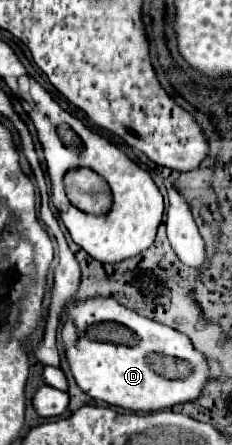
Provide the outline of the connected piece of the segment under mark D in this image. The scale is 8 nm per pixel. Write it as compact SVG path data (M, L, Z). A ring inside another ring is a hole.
M90 297L72 301L64 309L62 349L78 387L92 399L128 411L160 411L196 399L208 381L206 357L196 351L186 335L150 321L120 305L114 297ZM100 323L124 325L136 335L136 345L96 341L94 327Z

